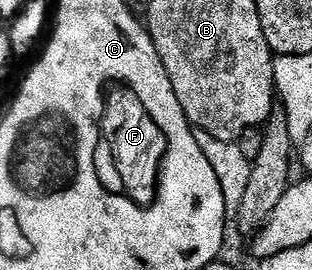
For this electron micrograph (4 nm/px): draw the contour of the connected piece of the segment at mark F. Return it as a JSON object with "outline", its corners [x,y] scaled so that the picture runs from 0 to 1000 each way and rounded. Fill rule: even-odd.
{"outline":[[[417,319],[369,326],[378,330],[356,330],[343,344],[324,456],[327,496],[343,537],[353,533],[394,715],[429,756],[478,767],[506,719],[506,648],[535,556],[535,519],[500,452],[462,407],[452,344]]]}

